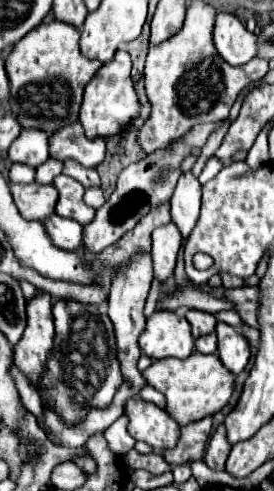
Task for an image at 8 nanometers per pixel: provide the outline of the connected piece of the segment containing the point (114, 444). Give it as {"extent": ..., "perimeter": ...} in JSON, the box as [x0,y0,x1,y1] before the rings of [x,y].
{"extent":[104,416,136,458],"perimeter":[[[120,416],[120,418],[104,432],[104,438],[106,438],[106,442],[108,442],[110,452],[114,452],[114,454],[120,456],[120,458],[126,456],[126,454],[134,448],[134,444],[136,444],[136,440],[128,434],[126,424],[128,424],[128,418],[126,418],[126,416]]]}

